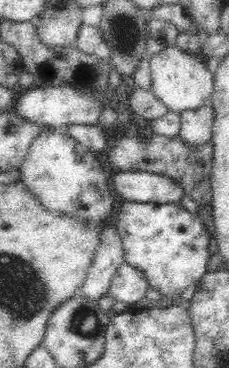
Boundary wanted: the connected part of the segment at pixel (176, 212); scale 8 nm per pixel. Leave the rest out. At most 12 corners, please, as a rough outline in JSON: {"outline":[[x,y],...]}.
{"outline":[[122,201],[124,262],[162,297],[208,271],[212,242],[177,201]]}

